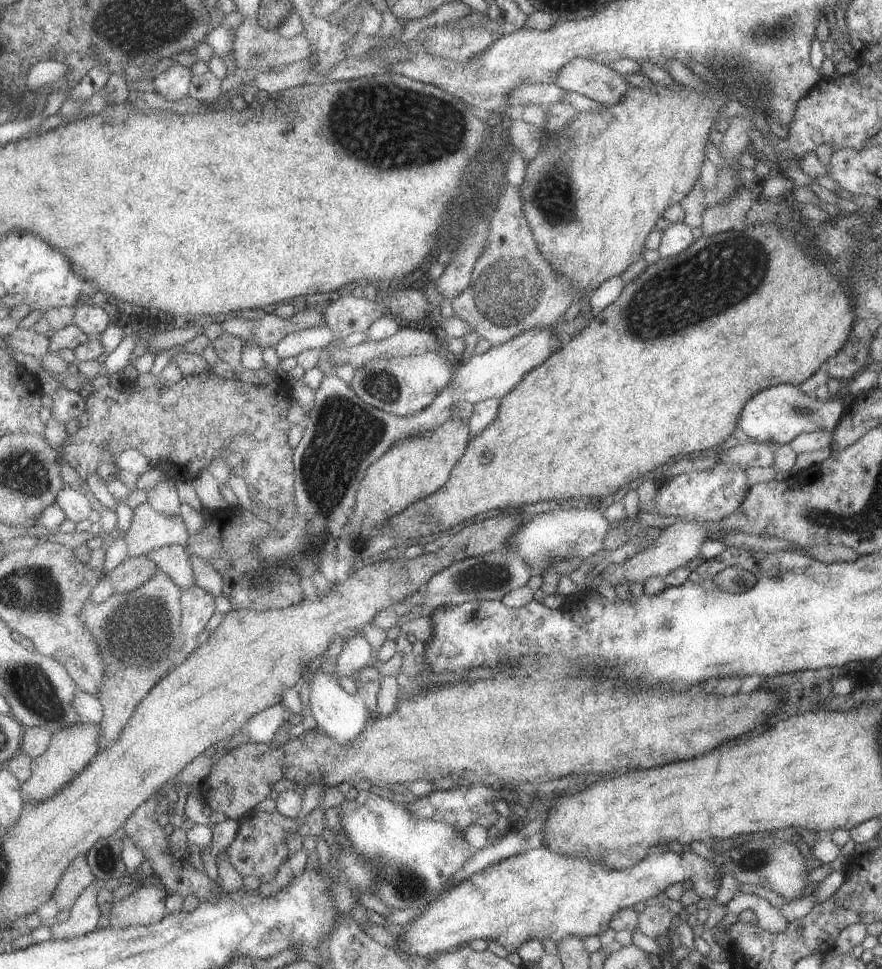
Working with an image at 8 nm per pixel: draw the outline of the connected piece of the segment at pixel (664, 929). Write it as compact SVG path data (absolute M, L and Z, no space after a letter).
M658 897L647 901L647 908L639 914L637 930L649 938L658 939L666 936L675 915Z

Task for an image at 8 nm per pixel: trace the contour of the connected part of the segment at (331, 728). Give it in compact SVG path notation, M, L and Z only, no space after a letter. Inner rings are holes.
M320 668L310 679L312 679L310 683L312 715L317 721L318 728L325 731L339 744L346 745L355 742L366 731L366 728L372 725L372 710L368 708L368 704L360 695L352 695L348 690L344 690L339 682L334 680L332 674L322 672Z

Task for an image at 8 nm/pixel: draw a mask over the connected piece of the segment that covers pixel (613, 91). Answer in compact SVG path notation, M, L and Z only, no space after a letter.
M586 58L575 59L566 64L555 85L570 93L585 95L603 106L621 102L632 88L625 76L613 70L610 65Z

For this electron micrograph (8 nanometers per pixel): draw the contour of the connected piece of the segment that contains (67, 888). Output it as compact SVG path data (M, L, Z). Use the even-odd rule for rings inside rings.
M81 855L66 872L61 886L57 889L55 899L60 910L70 910L74 907L96 878L88 856Z

